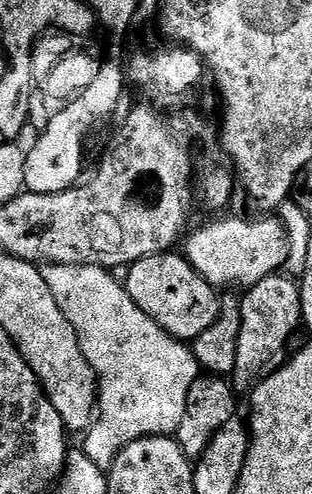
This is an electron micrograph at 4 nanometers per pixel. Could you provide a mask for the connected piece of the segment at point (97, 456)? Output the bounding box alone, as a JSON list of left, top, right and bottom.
[42,263,201,469]

